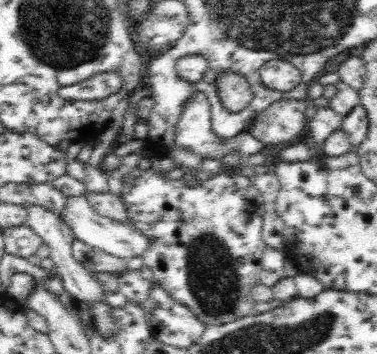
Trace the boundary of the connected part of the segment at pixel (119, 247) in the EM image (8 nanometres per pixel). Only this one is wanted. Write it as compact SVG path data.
M65 196L65 205L59 217L69 228L71 233L79 240L91 247L103 249L111 255L117 257L130 258L141 255L145 247L149 245L149 238L141 234L139 230L133 227L129 222L120 222L102 215L99 215L90 204L90 201L84 196Z

